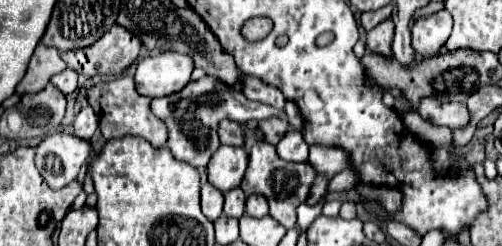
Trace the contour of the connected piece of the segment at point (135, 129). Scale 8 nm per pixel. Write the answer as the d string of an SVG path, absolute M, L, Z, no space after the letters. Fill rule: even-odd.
M120 75L120 77L110 79L110 81L100 81L86 91L86 99L88 99L88 105L94 109L94 113L100 119L100 130L104 139L138 135L138 137L144 137L146 141L150 141L154 147L166 145L166 141L168 141L166 125L158 117L152 115L150 99L136 93L132 77Z

